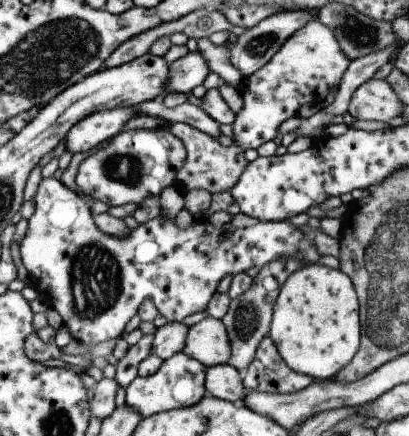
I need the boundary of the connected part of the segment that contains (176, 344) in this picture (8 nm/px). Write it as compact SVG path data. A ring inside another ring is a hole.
M174 321L156 328L153 332L150 353L159 356L162 360L170 358L182 350L188 327L182 322Z

